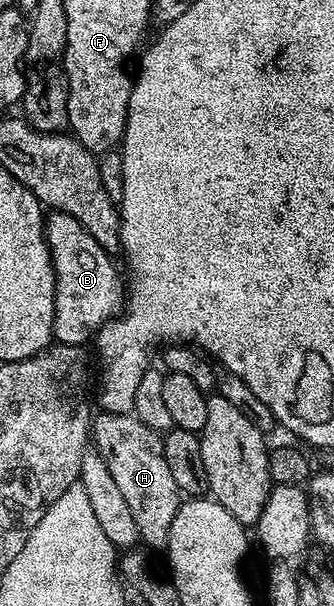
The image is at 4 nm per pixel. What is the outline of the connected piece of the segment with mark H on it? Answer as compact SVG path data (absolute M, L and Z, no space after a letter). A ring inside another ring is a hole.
M101 411L91 419L91 443L103 461L107 461L111 478L119 484L119 490L123 492L127 506L135 516L140 542L146 543L146 548L168 548L171 523L181 508L183 495L177 489L175 477L171 477L167 457L163 457L162 432L143 425L143 421L139 421L132 413L124 415Z

